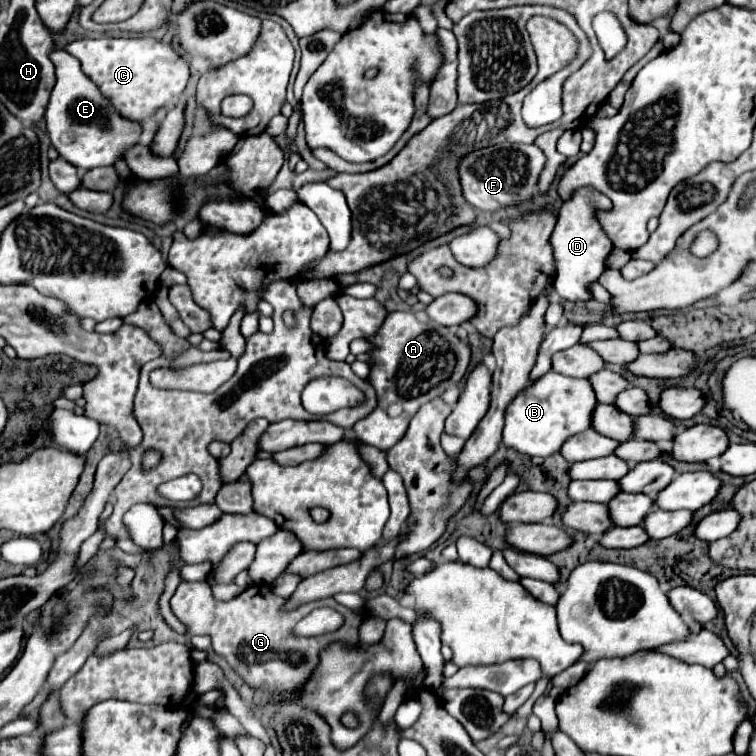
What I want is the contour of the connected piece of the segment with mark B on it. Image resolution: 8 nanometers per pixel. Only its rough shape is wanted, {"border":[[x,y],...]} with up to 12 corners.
{"border":[[550,371],[508,405],[502,441],[554,455],[592,427],[588,379]]}

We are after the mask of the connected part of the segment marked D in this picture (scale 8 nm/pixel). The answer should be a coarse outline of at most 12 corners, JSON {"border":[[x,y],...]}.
{"border":[[592,187],[562,203],[552,233],[554,289],[588,301],[612,241],[596,211],[613,206]]}

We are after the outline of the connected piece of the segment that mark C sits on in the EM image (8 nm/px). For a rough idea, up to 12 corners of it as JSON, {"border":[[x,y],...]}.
{"border":[[150,35],[66,51],[126,119],[176,99],[188,61]]}

